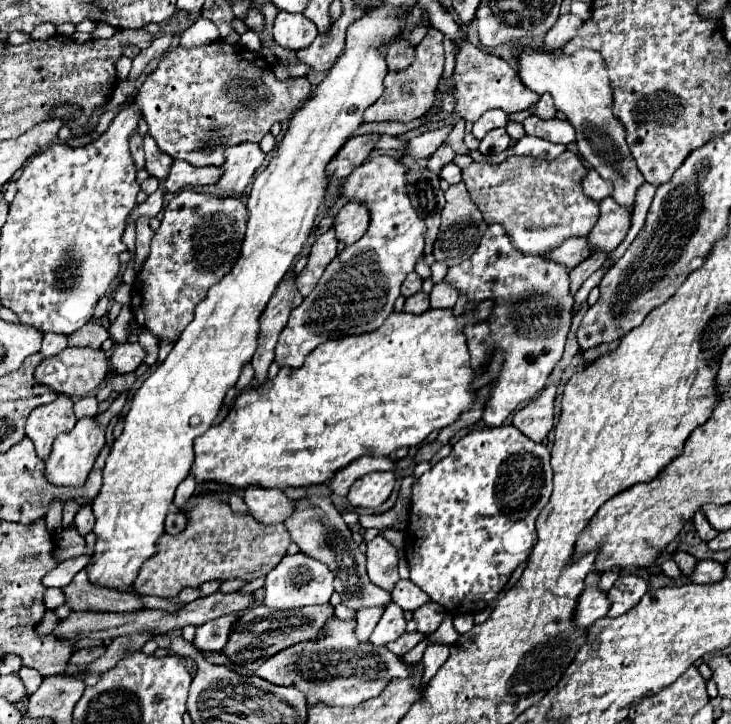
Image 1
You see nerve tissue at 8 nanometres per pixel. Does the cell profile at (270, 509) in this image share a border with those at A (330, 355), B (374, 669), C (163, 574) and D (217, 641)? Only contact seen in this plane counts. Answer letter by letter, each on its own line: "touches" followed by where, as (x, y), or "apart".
A: touches (262, 486)
B: apart
C: touches (263, 523)
D: apart

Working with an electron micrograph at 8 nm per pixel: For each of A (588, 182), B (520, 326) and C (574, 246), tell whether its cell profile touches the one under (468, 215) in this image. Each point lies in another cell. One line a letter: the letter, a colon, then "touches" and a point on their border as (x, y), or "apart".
A: apart
B: touches (474, 250)
C: apart

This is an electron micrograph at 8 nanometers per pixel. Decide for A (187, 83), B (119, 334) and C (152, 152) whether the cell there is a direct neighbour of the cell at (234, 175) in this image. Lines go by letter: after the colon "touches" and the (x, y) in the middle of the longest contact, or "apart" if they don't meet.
A: touches (233, 145)
B: apart
C: apart

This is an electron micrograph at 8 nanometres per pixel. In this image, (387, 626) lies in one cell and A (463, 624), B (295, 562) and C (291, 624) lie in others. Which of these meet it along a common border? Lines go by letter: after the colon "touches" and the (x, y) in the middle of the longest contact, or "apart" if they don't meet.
A: apart
B: apart
C: apart

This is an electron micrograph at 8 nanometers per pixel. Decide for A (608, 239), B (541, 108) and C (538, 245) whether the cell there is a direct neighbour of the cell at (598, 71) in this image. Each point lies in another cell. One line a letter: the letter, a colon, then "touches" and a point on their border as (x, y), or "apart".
A: touches (619, 203)
B: touches (551, 99)
C: touches (582, 160)

